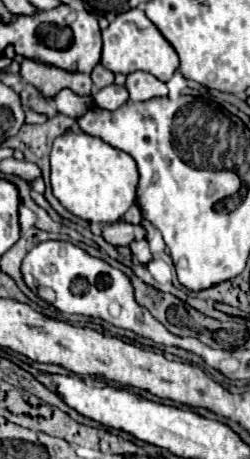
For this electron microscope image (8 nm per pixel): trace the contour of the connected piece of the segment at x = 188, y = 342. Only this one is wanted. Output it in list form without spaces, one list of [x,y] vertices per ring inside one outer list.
[[[45,241],[33,247],[21,263],[21,275],[23,275],[23,283],[29,289],[35,287],[37,295],[43,301],[51,303],[53,307],[57,307],[61,313],[77,313],[93,319],[103,319],[115,327],[129,329],[155,343],[185,349],[189,353],[199,355],[209,367],[213,367],[227,377],[227,359],[231,357],[231,353],[223,349],[211,349],[201,341],[195,341],[193,337],[181,339],[171,335],[163,325],[159,325],[159,321],[155,321],[155,317],[145,307],[137,305],[133,297],[131,281],[119,269],[107,265],[101,259],[89,257],[83,249],[79,249],[69,241]]]

